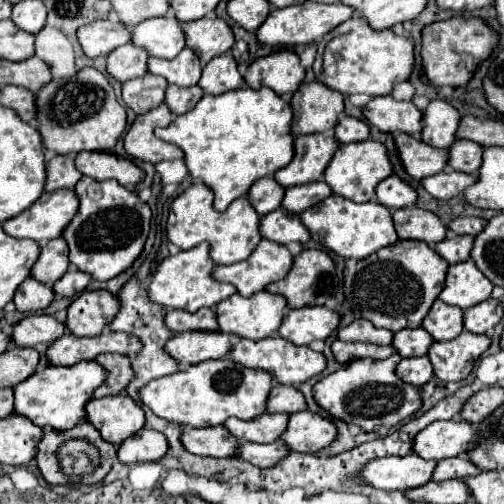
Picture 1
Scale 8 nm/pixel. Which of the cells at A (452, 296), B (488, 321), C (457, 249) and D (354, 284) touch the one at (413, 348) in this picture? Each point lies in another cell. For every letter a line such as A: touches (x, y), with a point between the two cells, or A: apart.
A: apart
B: apart
C: apart
D: touches (408, 327)

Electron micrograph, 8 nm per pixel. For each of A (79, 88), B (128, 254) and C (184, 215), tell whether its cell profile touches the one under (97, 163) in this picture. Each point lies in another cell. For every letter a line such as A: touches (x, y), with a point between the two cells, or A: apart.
A: touches (94, 150)
B: touches (105, 180)
C: apart

